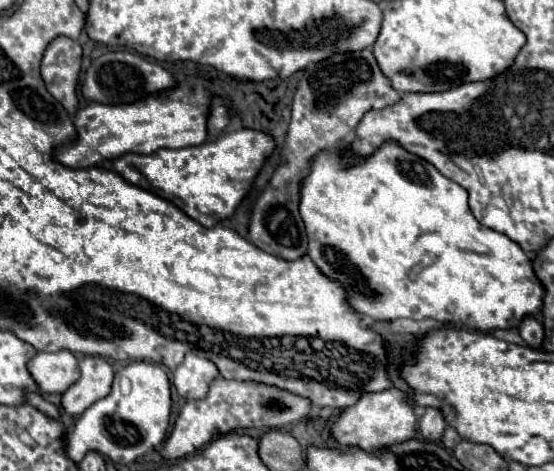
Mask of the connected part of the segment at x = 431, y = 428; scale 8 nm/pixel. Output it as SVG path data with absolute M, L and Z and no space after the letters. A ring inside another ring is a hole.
M426 409L424 415L418 419L418 431L426 441L440 441L442 431L446 429L446 421L438 409Z

